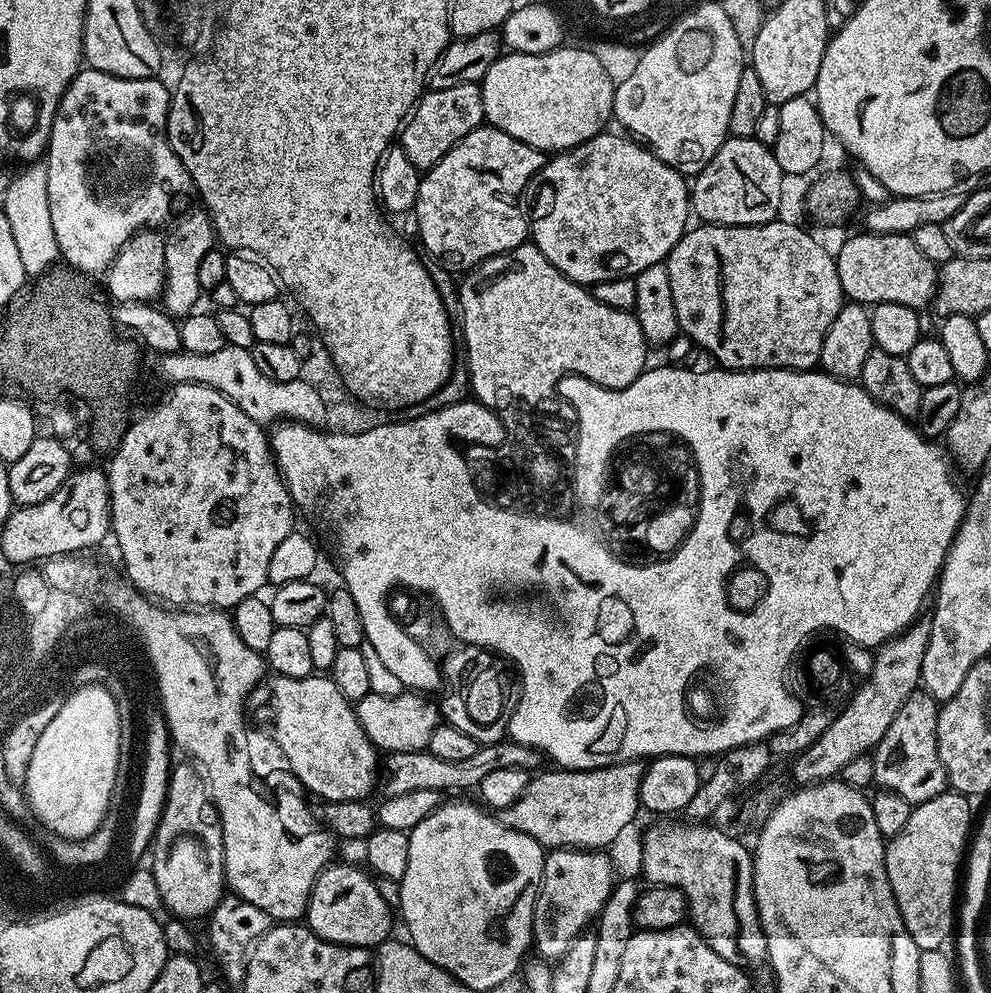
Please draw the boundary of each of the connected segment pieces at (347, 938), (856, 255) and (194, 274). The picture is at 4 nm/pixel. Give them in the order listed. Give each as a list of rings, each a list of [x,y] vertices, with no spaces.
[[[333,862],[322,869],[308,899],[306,926],[326,942],[372,950],[393,935],[394,908],[382,898],[379,883],[361,868]]]
[[[867,230],[861,233],[861,236],[850,237],[840,252],[835,253],[838,282],[842,282],[845,297],[865,306],[898,302],[917,310],[927,309],[936,295],[938,268],[914,246],[911,235],[878,234]]]
[[[197,206],[178,216],[171,221],[167,229],[169,232],[164,236],[166,262],[164,263],[162,307],[173,318],[183,318],[199,305],[196,303],[199,302],[200,296],[202,297],[202,289],[198,282],[198,265],[202,263],[202,257],[217,243],[212,220],[203,207]]]

